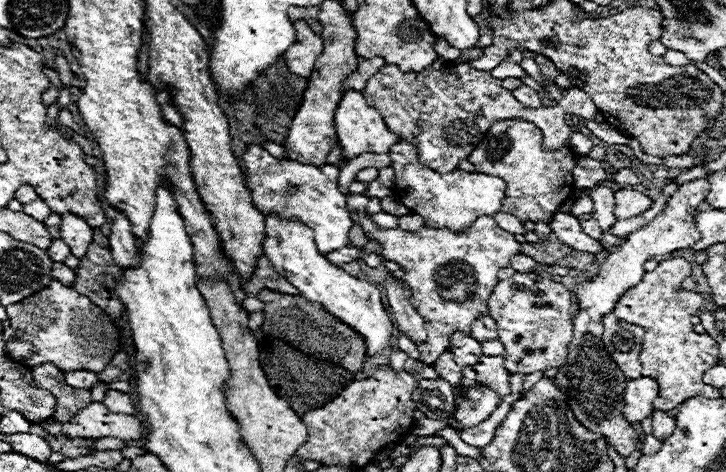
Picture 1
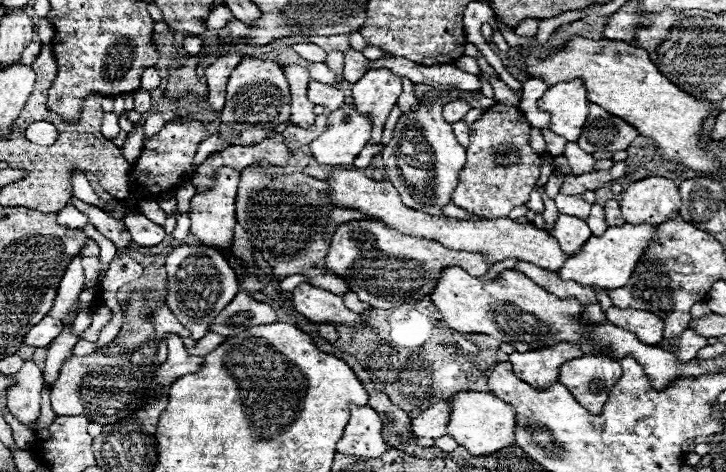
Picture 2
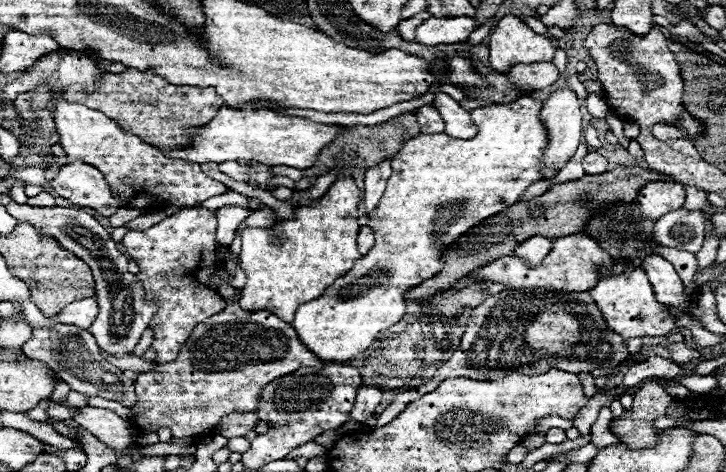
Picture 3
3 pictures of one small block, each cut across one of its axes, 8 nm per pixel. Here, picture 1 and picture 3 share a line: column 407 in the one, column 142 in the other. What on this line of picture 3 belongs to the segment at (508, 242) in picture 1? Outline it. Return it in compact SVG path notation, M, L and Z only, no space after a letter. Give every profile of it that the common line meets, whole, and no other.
M206 208L182 210L142 232L130 230L122 242L140 266L138 280L146 290L146 298L156 300L160 306L152 322L152 350L158 354L156 362L172 362L176 360L180 346L186 342L192 328L226 306L226 300L218 294L216 284L212 282L212 274L218 272L224 280L230 280L224 264L228 258L236 256L226 246L216 242L216 214Z

